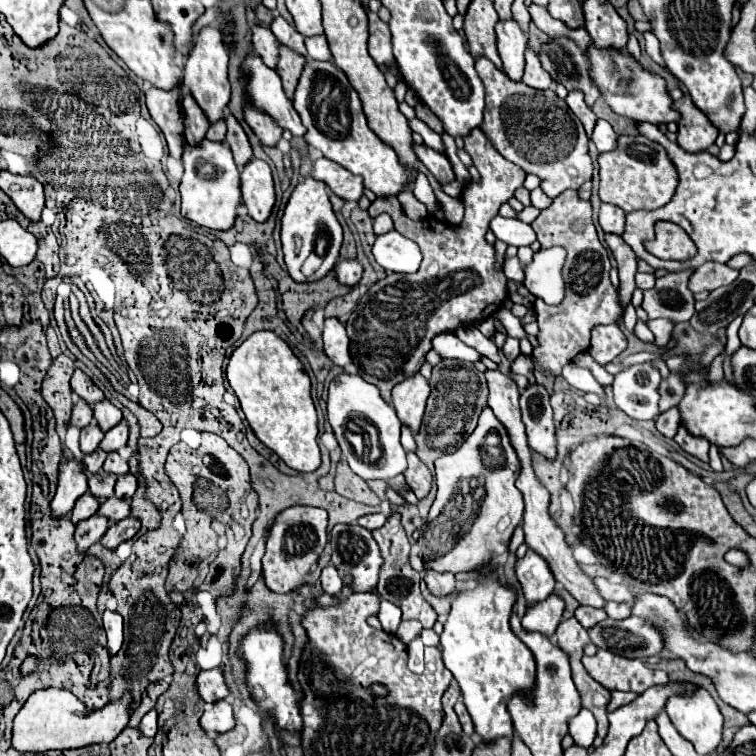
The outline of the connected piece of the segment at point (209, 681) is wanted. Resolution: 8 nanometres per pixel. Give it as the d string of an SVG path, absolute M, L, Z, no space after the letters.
M221 668L199 672L199 676L197 676L197 694L207 704L213 704L213 702L223 700L223 698L229 696L229 690L225 686Z

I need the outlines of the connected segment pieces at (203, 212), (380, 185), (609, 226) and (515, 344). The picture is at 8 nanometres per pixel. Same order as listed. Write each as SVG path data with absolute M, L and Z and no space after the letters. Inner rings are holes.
M203 138L201 144L189 146L185 142L183 146L183 166L185 174L179 184L181 192L181 216L213 230L227 230L233 226L233 220L237 216L235 208L241 202L241 190L239 190L239 170L233 162L233 154L225 142L209 142ZM201 166L213 166L211 174L201 172Z
M307 58L293 96L293 106L307 128L307 134L303 136L305 142L321 150L325 158L341 164L353 174L359 174L363 178L363 186L373 190L377 196L399 194L401 188L407 186L407 180L415 180L415 174L407 174L407 170L399 164L393 148L383 144L369 128L359 94L353 90L345 72L333 62Z
M601 204L599 208L599 224L603 228L603 232L615 232L615 234L623 234L623 226L625 226L625 212L617 206L609 206L609 204Z
M507 338L505 344L503 344L503 356L505 356L507 360L515 360L519 354L521 354L521 350L519 350L519 340L517 340L517 338Z

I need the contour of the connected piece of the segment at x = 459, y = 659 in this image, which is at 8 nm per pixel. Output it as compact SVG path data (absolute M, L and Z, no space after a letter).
M487 574L479 580L477 588L459 592L441 634L443 662L459 682L463 702L473 718L475 732L483 742L495 742L501 736L513 738L509 710L503 700L531 692L535 686L537 668L533 654L509 628L513 604L515 592Z

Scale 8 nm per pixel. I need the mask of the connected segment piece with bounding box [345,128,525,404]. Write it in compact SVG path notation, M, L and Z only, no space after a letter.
M479 128L463 138L463 148L473 158L481 180L479 183L472 181L461 192L461 195L471 196L463 196L465 218L459 228L451 228L435 218L415 222L399 210L399 200L395 196L375 198L369 206L371 218L381 212L391 214L395 230L419 244L423 254L423 262L415 274L393 272L375 282L371 290L361 296L345 324L351 340L351 358L361 378L375 384L387 404L391 404L393 386L419 372L425 354L431 350L433 336L455 332L461 324L473 324L491 316L507 296L507 278L503 272L495 270L495 248L485 242L485 232L489 230L489 222L499 214L499 206L523 186L525 172L505 160Z

